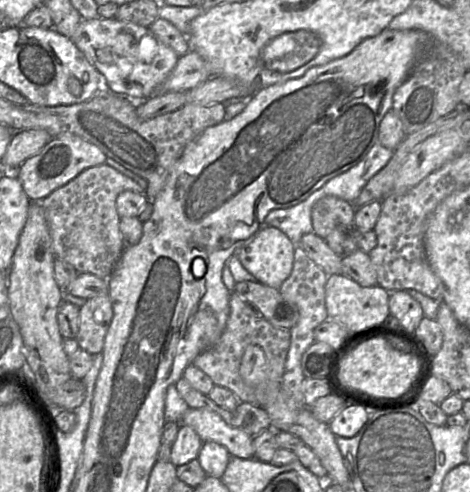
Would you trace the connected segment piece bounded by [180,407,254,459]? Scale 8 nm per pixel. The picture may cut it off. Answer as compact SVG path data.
M189 407L182 417L180 425L192 427L202 442L212 441L224 446L231 457L254 458L254 436L229 426L213 411Z

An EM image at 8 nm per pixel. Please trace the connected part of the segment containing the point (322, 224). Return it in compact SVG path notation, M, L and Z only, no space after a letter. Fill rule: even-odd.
M325 196L318 200L311 213L313 232L324 239L336 228L354 228L356 207L336 196Z

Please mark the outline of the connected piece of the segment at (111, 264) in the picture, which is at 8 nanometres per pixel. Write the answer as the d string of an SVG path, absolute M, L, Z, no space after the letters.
M104 163L85 169L41 200L54 257L73 265L79 273L108 279L124 250L116 208L117 196L123 191L144 193L137 182Z

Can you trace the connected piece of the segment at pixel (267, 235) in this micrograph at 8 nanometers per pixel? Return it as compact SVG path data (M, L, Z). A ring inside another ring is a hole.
M264 225L236 255L259 283L279 289L292 272L295 249L281 230Z

